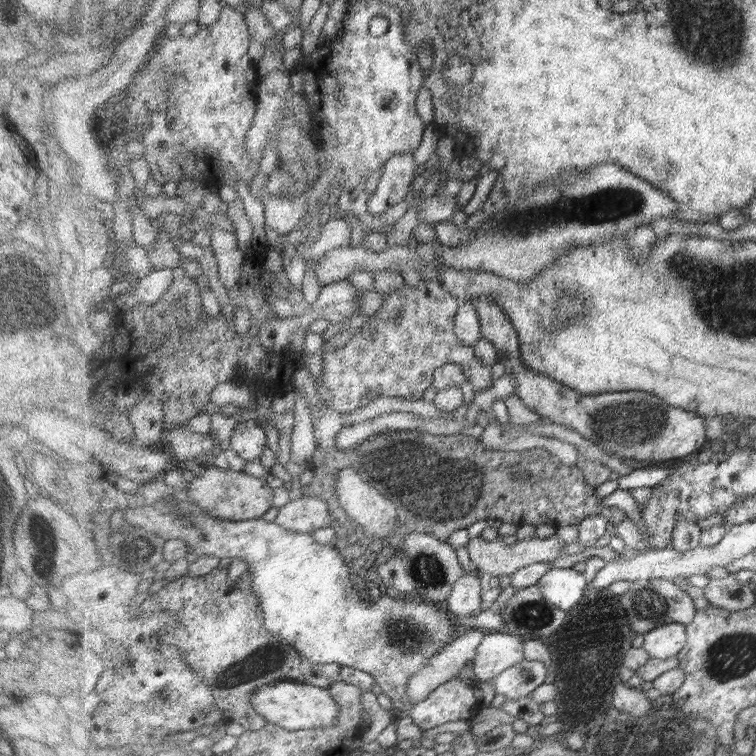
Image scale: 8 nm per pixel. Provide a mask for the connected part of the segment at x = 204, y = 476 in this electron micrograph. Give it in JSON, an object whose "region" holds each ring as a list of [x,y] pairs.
{"region":[[[198,465],[195,478],[187,484],[184,492],[199,508],[204,508],[209,517],[223,521],[261,519],[274,506],[274,488],[267,484],[267,480],[244,471],[223,470],[214,465],[207,468]]]}

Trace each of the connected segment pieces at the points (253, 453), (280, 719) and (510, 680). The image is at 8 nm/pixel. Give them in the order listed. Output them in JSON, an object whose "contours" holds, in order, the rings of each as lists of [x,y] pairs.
{"contours":[[[[238,423],[230,437],[230,446],[246,461],[257,460],[267,448],[265,430],[258,424]]],[[[295,681],[272,682],[257,687],[252,694],[251,702],[255,711],[265,716],[268,723],[289,731],[329,728],[337,722],[337,715],[341,710],[339,703],[333,698],[328,688]]],[[[533,660],[523,661],[519,665],[508,668],[491,682],[495,686],[495,692],[505,698],[523,698],[545,684],[545,678],[549,675],[548,664]]]]}

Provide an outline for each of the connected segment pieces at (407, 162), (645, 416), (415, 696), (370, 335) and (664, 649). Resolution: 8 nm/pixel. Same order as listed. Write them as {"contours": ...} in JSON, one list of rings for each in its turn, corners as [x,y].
{"contours":[[[[413,152],[391,157],[383,166],[382,175],[375,192],[367,201],[367,210],[378,215],[403,201],[411,184],[417,165],[413,163]]],[[[479,298],[473,304],[479,314],[482,335],[497,347],[499,361],[509,364],[509,372],[513,374],[515,382],[515,393],[527,408],[547,417],[565,431],[577,431],[607,452],[621,458],[638,460],[639,463],[683,458],[701,450],[707,442],[705,417],[671,406],[651,393],[629,391],[586,395],[577,390],[561,390],[561,394],[545,394],[545,390],[549,390],[549,382],[545,382],[540,373],[535,373],[524,363],[521,337],[505,310],[489,298]]],[[[473,627],[464,630],[447,648],[432,658],[423,669],[408,681],[408,693],[414,703],[423,702],[434,690],[459,677],[459,672],[474,661],[479,645],[489,631]]],[[[421,278],[417,289],[411,289],[407,284],[404,284],[402,290],[396,290],[388,295],[385,295],[385,305],[383,305],[383,311],[375,314],[373,317],[369,317],[369,320],[361,325],[361,327],[355,329],[354,336],[350,341],[342,347],[336,347],[335,349],[328,350],[328,343],[325,342],[323,351],[323,370],[320,374],[320,379],[317,384],[317,394],[321,400],[328,403],[331,408],[345,413],[358,413],[358,411],[369,404],[369,400],[375,400],[377,397],[382,396],[395,396],[395,398],[403,398],[403,400],[421,400],[425,396],[425,390],[429,386],[434,384],[434,374],[436,371],[445,364],[460,364],[464,370],[465,376],[470,380],[475,391],[486,391],[493,386],[493,370],[491,365],[486,364],[477,356],[476,348],[469,346],[461,342],[461,339],[456,333],[456,316],[459,308],[463,303],[458,298],[455,298],[453,294],[449,294],[448,290],[442,286],[439,281],[429,281]]],[[[670,622],[645,633],[642,647],[652,658],[667,660],[678,655],[687,644],[687,626],[678,622]]]]}

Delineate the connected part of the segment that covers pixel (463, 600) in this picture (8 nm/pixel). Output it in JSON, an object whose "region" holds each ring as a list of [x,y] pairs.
{"region":[[[469,573],[461,577],[453,587],[452,593],[446,600],[451,613],[474,618],[483,610],[482,582],[480,576],[472,576]]]}

